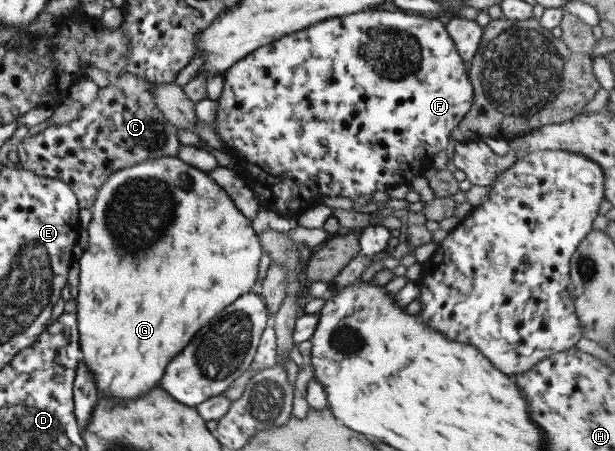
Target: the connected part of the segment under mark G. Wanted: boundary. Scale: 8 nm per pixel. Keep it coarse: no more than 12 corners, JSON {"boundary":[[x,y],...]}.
{"boundary":[[180,158],[111,173],[79,267],[98,396],[157,386],[257,277],[229,196]]}

